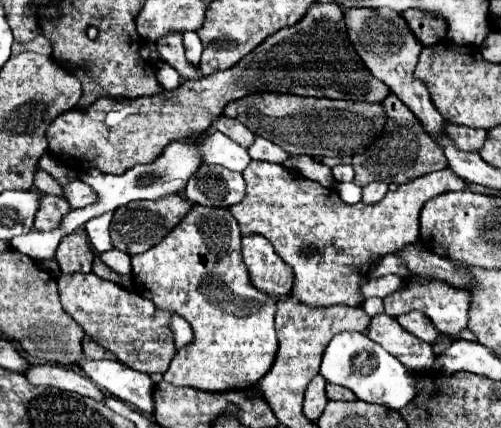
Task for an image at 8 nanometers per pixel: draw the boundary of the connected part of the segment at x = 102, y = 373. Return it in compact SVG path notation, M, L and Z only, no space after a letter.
M80 358L78 366L92 382L96 382L100 390L120 398L126 404L136 406L142 412L154 410L152 402L154 384L148 374L136 372L118 360L106 360L106 358L104 360Z

